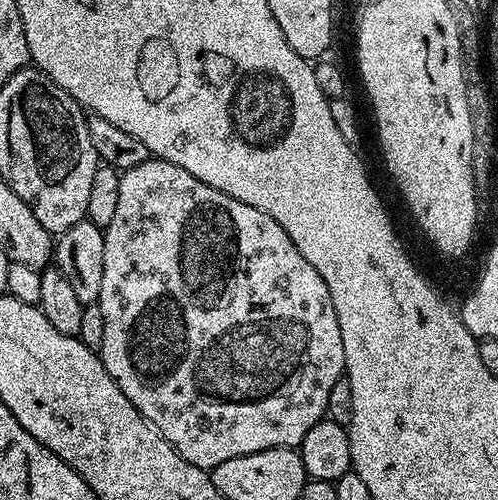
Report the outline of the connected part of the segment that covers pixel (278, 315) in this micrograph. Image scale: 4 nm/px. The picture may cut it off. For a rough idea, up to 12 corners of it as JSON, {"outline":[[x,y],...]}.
{"outline":[[121,173],[99,361],[204,470],[298,449],[344,379],[269,214]]}

